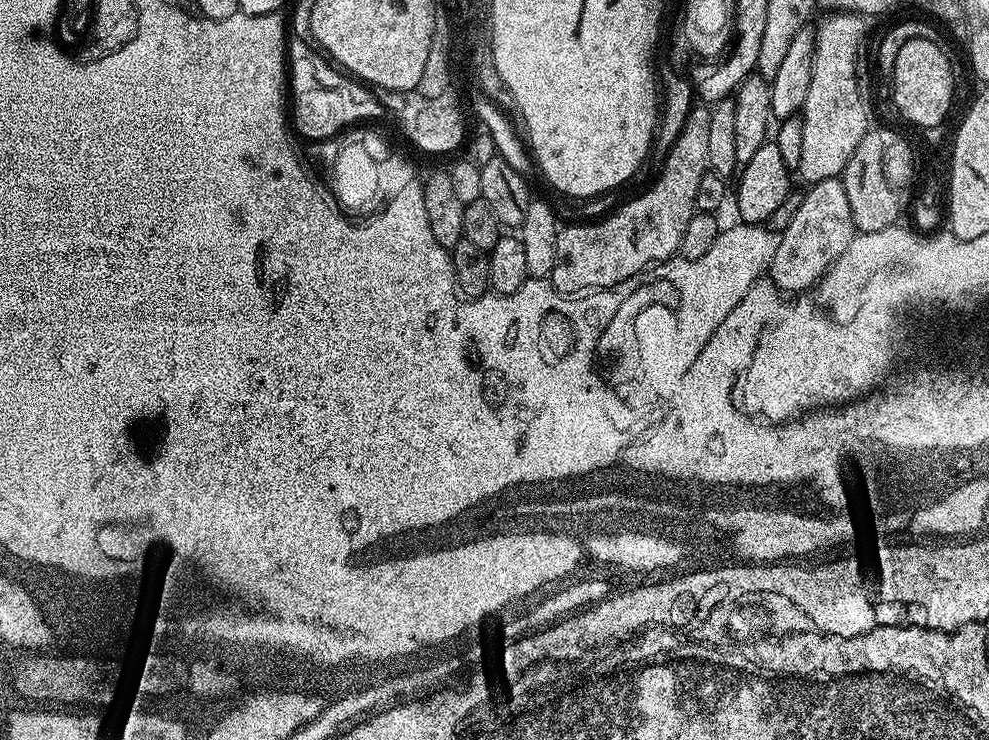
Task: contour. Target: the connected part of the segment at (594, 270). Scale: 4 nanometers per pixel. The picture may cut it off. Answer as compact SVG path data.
M692 107L686 118L686 126L682 126L682 134L678 134L672 147L667 149L665 156L668 157L660 168L660 177L641 196L626 201L617 212L610 213L605 220L600 220L597 224L572 224L569 228L561 227L558 234L558 254L554 254L554 270L550 277L550 283L557 292L584 294L589 290L615 288L623 280L629 280L632 276L645 272L654 264L663 264L679 253L686 226L697 213L696 199L702 174L710 171L706 154L706 134L710 131L711 117L711 107Z

